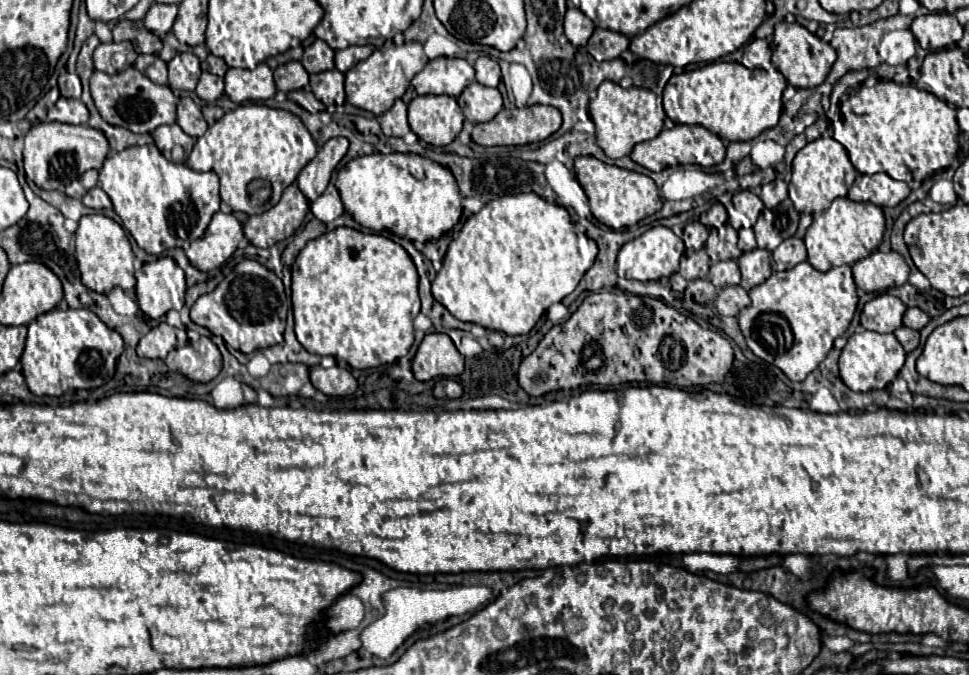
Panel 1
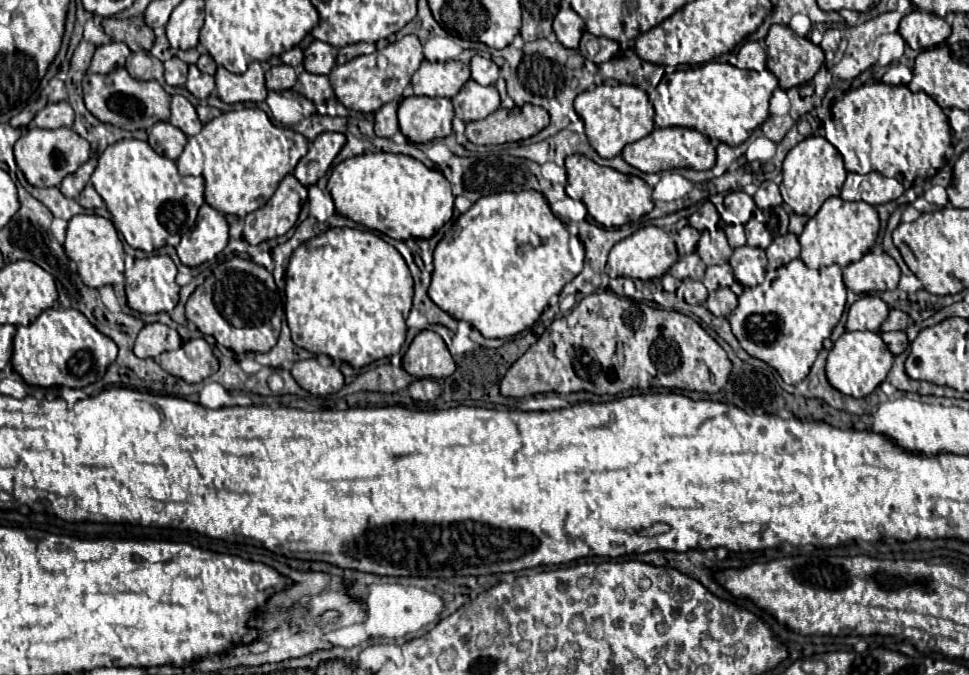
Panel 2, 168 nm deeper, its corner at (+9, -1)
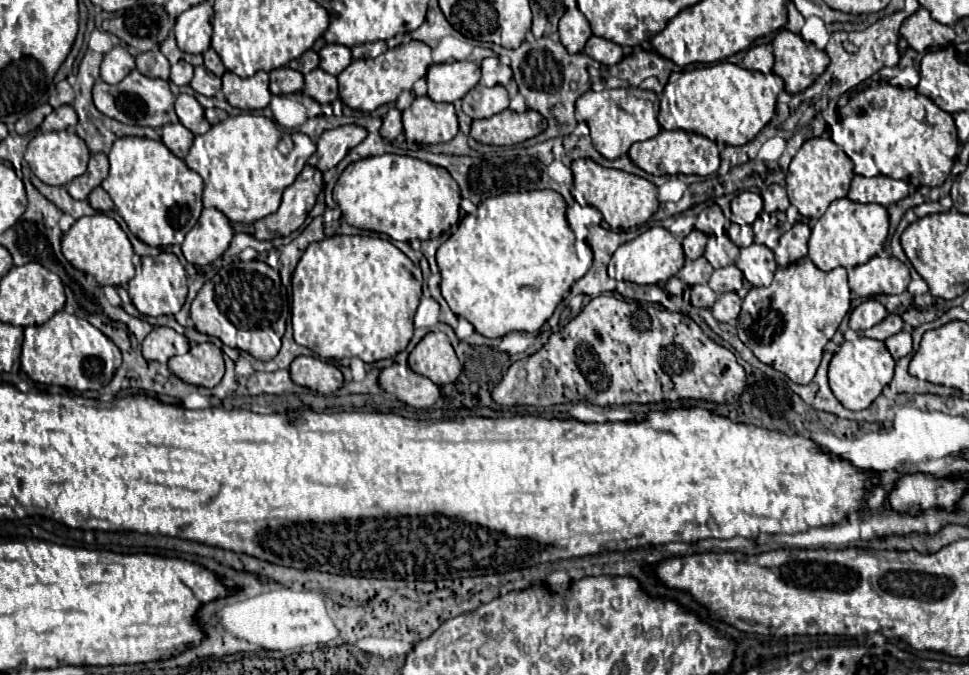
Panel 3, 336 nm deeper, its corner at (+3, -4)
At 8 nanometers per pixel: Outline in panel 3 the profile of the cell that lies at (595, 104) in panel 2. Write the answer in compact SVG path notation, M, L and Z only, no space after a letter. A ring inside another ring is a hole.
M615 88L615 90L601 90L601 92L585 92L577 104L575 104L575 116L577 120L585 120L589 130L591 130L591 138L593 138L593 146L597 152L601 152L607 160L615 160L621 158L623 154L629 152L629 148L635 142L641 140L649 140L653 136L659 134L661 126L657 122L657 114L659 114L659 100L657 94L651 90L641 90L641 88Z

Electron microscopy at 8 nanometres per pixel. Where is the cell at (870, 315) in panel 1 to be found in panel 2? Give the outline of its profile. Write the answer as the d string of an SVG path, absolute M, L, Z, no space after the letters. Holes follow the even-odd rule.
M863 295L849 307L845 327L849 331L879 331L887 315L889 315L889 307L881 297Z

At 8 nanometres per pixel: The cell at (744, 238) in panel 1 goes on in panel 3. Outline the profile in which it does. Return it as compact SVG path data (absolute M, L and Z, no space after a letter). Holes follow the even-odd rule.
M732 223L727 230L730 240L739 248L750 246L754 242L754 234L750 225L740 226Z

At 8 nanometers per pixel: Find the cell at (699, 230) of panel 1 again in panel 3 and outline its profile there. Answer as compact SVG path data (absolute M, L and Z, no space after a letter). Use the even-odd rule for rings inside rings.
M693 230L682 242L685 258L687 260L697 260L699 256L703 256L707 241L708 236L705 233Z

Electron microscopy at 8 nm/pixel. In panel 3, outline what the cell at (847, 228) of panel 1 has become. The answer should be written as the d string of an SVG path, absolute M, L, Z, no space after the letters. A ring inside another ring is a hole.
M849 198L835 200L811 228L809 260L819 270L833 270L835 266L851 270L853 266L865 264L883 250L887 232L889 216L881 204L857 204L851 202Z

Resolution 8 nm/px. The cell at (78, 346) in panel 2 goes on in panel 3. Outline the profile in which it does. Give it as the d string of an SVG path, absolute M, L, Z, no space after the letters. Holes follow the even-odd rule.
M61 310L45 324L25 328L21 368L33 382L57 384L71 392L99 390L111 382L119 364L119 348L101 330L75 314Z

